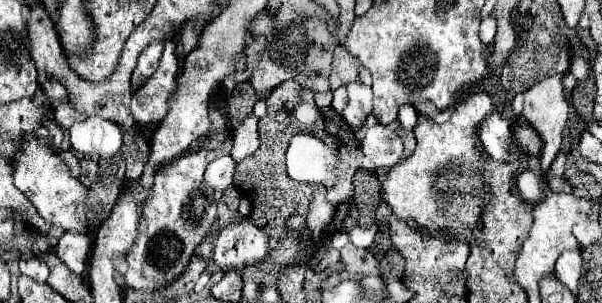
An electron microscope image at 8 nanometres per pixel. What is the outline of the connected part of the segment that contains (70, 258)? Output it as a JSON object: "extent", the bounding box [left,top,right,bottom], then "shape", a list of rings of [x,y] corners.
{"extent":[55,233,91,275],"shape":[[[63,233],[63,237],[57,241],[55,253],[73,273],[83,275],[89,265],[91,239],[85,233]]]}

